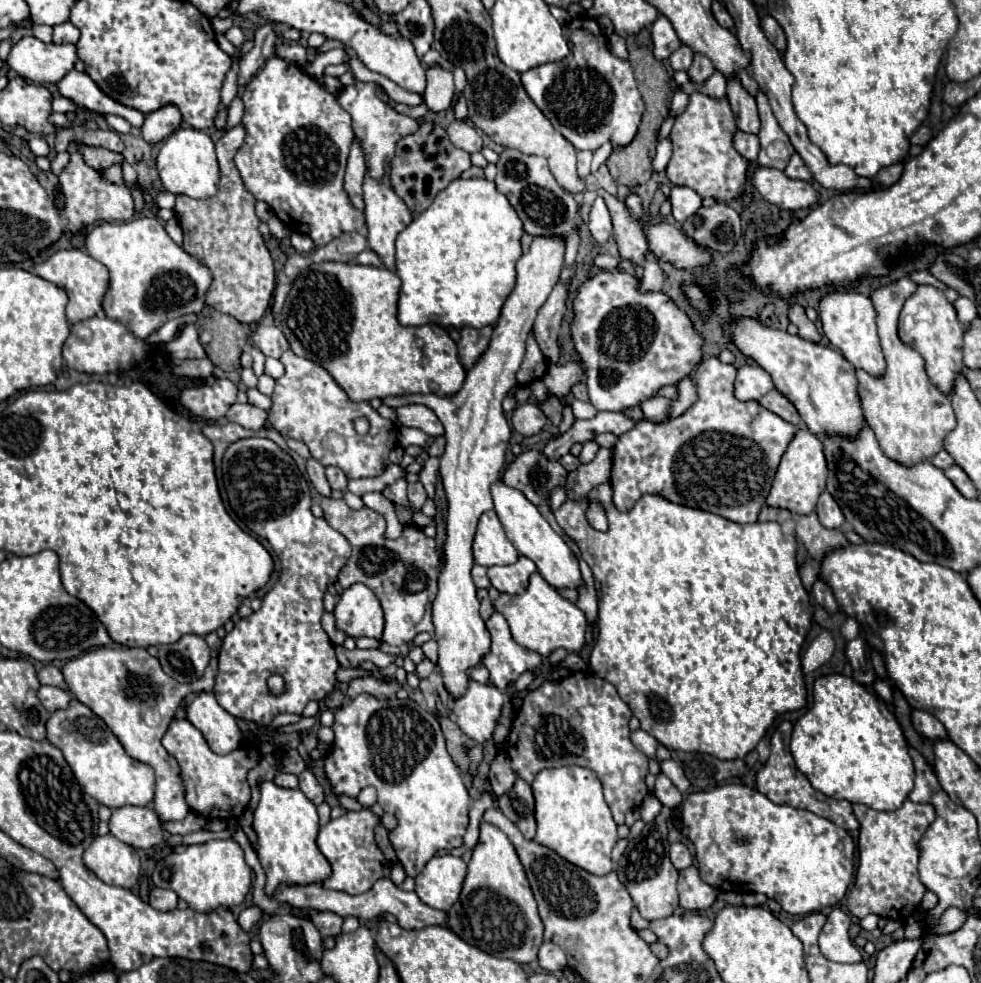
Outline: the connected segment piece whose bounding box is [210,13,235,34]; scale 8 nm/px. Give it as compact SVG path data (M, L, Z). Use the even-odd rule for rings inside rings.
M231 13L229 17L225 19L221 19L218 16L211 18L212 26L214 28L214 31L218 34L225 33L227 30L229 30L234 23L235 19L235 13Z

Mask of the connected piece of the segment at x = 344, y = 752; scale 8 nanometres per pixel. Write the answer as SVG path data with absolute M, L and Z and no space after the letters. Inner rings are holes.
M360 694L360 696L356 696L350 704L338 708L338 710L334 712L334 716L336 716L334 726L332 726L332 728L334 728L334 744L332 744L332 752L330 752L330 754L326 756L326 760L324 760L324 772L326 772L326 778L328 778L330 786L332 786L332 792L334 792L334 796L350 796L350 798L356 798L358 792L360 792L364 786L368 786L368 784L372 784L372 786L378 790L378 804L384 808L384 812L394 814L394 818L398 820L396 828L390 830L390 842L392 842L392 846L394 846L394 850L396 850L398 862L406 868L406 874L412 876L412 878L418 876L418 874L422 872L424 864L436 854L436 850L460 846L460 844L462 844L462 838L464 838L464 834L466 834L466 826L468 826L470 796L468 796L468 790L466 790L466 786L464 786L464 782L462 782L462 774L458 772L458 766L454 764L454 760L452 760L450 754L446 752L446 744L444 744L444 734L442 734L440 722L438 722L426 708L422 708L420 704L416 704L416 702L410 700L410 698L408 698L408 700L398 700L398 698L378 700L378 698L374 698L372 694Z

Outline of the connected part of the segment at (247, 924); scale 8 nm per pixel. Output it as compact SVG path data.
M248 906L248 908L244 908L244 910L240 912L238 924L240 924L244 930L250 930L262 916L264 916L262 908L258 908L258 906Z

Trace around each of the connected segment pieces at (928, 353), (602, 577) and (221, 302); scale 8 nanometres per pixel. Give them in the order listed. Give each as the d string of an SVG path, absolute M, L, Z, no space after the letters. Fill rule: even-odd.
M920 286L906 302L904 308L900 312L900 320L898 320L898 336L904 344L908 344L910 348L918 350L926 362L926 374L932 380L932 384L946 396L952 396L954 392L954 384L956 378L962 374L964 364L962 364L962 336L964 336L964 328L956 318L956 310L954 306L946 300L944 292L934 288L934 286Z
M600 484L590 490L590 494L582 500L566 500L554 512L558 524L566 530L566 534L580 546L582 558L588 562L596 592L598 592L598 640L590 654L590 670L616 686L620 698L630 706L632 714L640 720L640 728L654 736L668 750L684 750L684 752L704 752L716 756L720 760L736 760L744 758L750 750L756 748L760 738L766 734L766 728L776 720L776 716L800 710L806 704L804 676L800 666L800 650L804 638L810 630L812 620L812 604L810 596L802 586L798 566L796 566L796 548L798 542L792 534L782 534L778 522L752 522L738 524L730 522L718 514L704 512L698 508L688 508L682 504L674 504L658 494L642 496L630 512L620 512L612 504L612 486ZM590 502L598 502L608 516L608 532L594 530L586 520L586 510Z
M242 124L224 132L216 142L216 154L220 162L220 186L218 194L206 200L176 196L176 212L180 214L180 226L184 230L182 248L198 258L212 274L212 284L206 292L206 304L216 310L234 316L242 324L258 322L270 308L276 287L276 272L272 256L258 230L260 218L256 216L256 198L244 188L240 172L234 164L234 154L242 146L246 130Z

